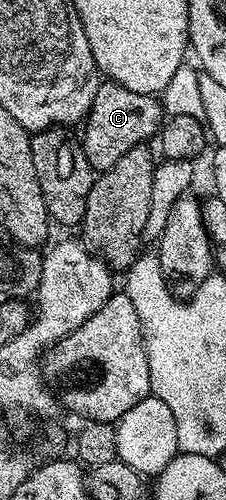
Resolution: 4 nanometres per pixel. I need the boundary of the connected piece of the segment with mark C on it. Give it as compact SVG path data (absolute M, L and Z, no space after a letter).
M101 82L98 94L94 94L92 108L82 124L82 147L93 173L110 170L110 166L114 166L114 162L118 162L126 150L134 150L134 146L139 144L148 144L151 136L153 139L159 133L165 119L164 107L156 96L126 90L126 86L121 84Z

